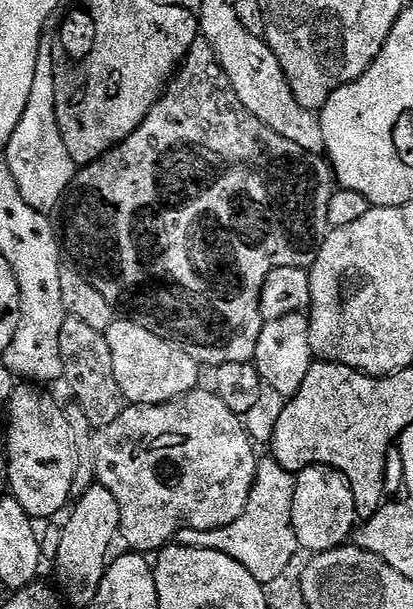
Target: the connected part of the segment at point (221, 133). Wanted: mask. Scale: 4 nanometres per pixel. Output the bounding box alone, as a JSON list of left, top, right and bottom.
[55,37,335,367]

